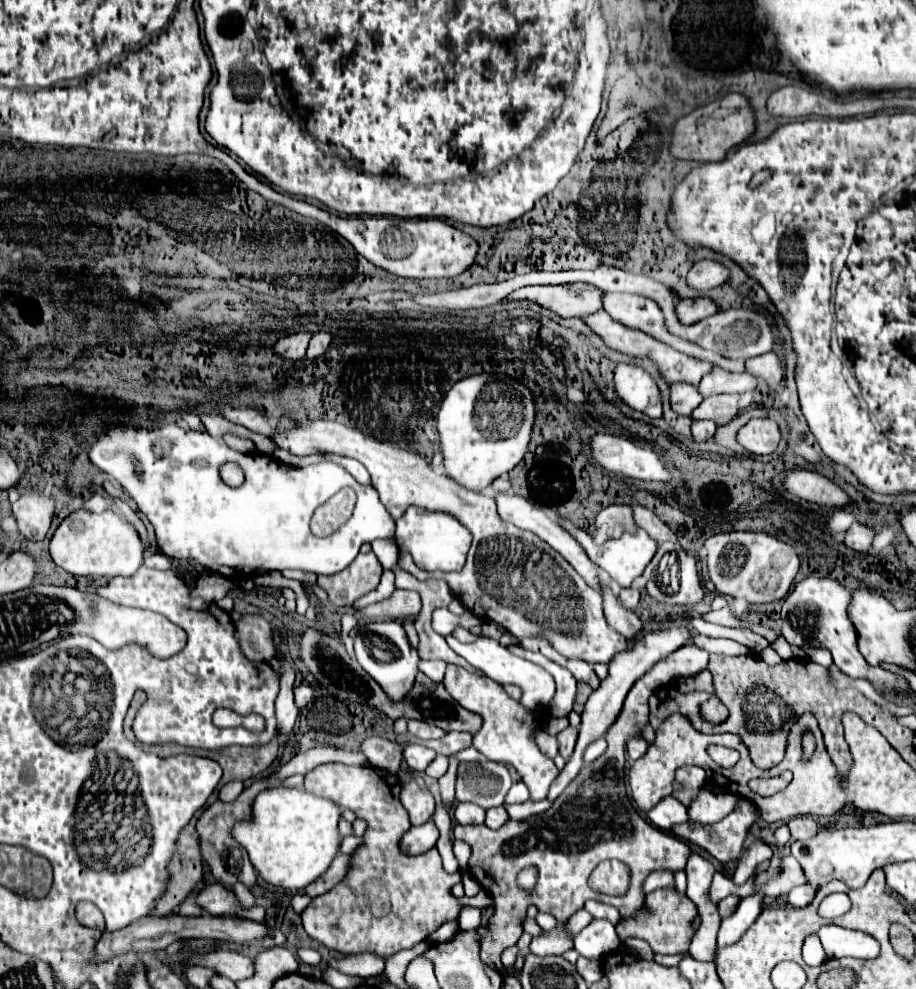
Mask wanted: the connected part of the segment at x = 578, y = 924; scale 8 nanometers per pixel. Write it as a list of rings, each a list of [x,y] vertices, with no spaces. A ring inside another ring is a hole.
[[[579,910],[579,912],[575,912],[575,914],[565,922],[565,928],[575,936],[575,934],[579,934],[591,920],[593,920],[593,918],[591,918],[591,914],[589,914],[587,910]]]

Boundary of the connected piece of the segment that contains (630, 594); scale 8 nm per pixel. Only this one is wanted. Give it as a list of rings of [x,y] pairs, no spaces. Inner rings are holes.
[[[623,588],[619,590],[619,602],[627,608],[627,610],[635,610],[637,608],[637,602],[639,602],[639,592],[633,590],[633,588]]]

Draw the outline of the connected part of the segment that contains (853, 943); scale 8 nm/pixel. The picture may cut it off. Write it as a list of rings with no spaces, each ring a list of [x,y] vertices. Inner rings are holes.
[[[833,924],[825,925],[818,932],[819,939],[827,958],[861,958],[861,960],[873,960],[879,956],[879,942],[859,930],[847,930]]]

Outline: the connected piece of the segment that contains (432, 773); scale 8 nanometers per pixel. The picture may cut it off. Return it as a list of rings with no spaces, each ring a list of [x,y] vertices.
[[[437,756],[429,766],[427,766],[427,770],[425,770],[425,774],[429,776],[429,778],[441,778],[445,772],[447,772],[447,764],[449,764],[449,758],[447,756]]]

